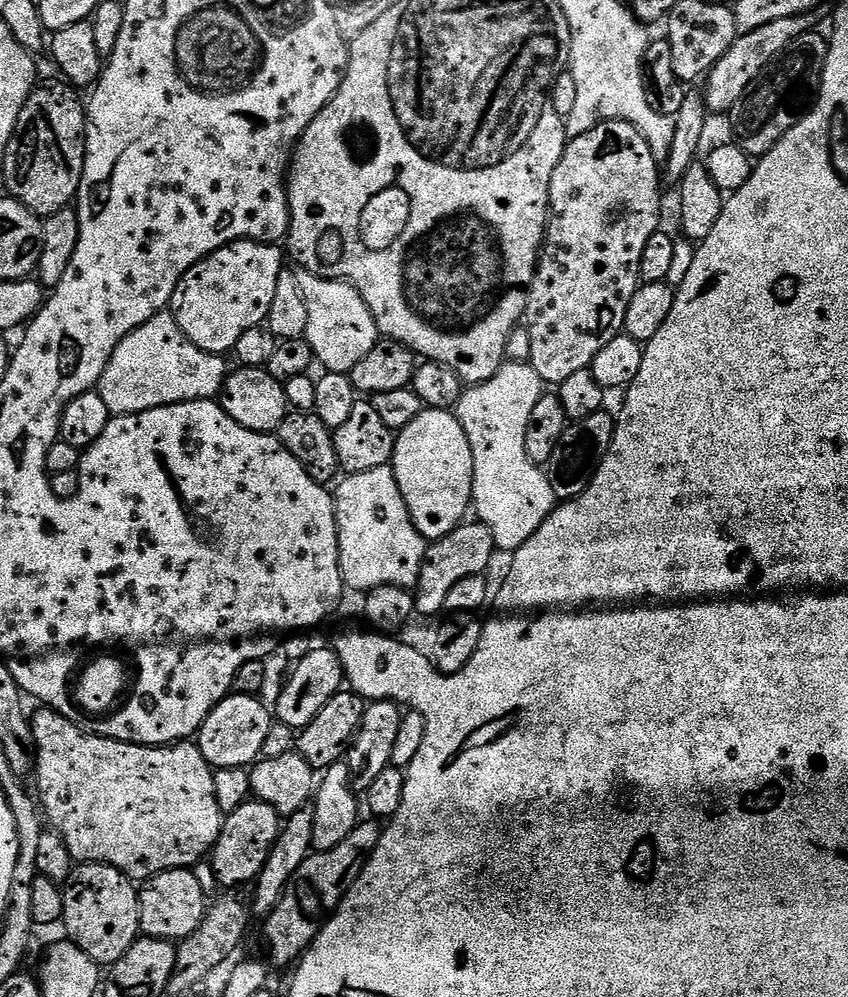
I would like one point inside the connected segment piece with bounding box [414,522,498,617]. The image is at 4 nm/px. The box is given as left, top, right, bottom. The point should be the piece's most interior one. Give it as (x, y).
(467, 551)

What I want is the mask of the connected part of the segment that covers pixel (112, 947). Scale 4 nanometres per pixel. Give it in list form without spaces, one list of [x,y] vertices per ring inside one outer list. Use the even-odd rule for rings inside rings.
[[[80,864],[73,867],[62,888],[64,894],[64,919],[62,928],[68,931],[67,939],[77,944],[97,965],[111,966],[130,950],[130,946],[141,935],[140,931],[140,898],[138,888],[127,876],[109,864]]]

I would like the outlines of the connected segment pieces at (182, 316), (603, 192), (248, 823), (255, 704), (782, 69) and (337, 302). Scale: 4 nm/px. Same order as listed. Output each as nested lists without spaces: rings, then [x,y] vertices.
[[[236,240],[203,256],[186,270],[172,295],[170,311],[194,346],[217,354],[231,353],[246,330],[259,328],[267,321],[278,278],[286,268],[285,253],[278,249],[276,244],[262,244],[259,240]]]
[[[606,120],[596,125],[586,134],[571,137],[565,143],[564,153],[554,166],[554,178],[550,178],[550,198],[548,199],[548,230],[544,234],[544,247],[540,249],[540,260],[536,264],[536,276],[528,288],[528,305],[524,311],[523,323],[530,334],[530,363],[545,385],[558,386],[570,374],[578,374],[578,370],[591,368],[598,350],[606,346],[615,336],[624,332],[624,319],[626,306],[630,306],[630,298],[634,298],[637,288],[642,281],[640,277],[640,259],[646,242],[661,227],[660,224],[660,184],[662,185],[662,172],[654,158],[652,148],[646,138],[630,122],[625,120]]]
[[[255,798],[227,813],[224,816],[224,824],[220,827],[220,837],[210,853],[210,863],[217,885],[228,890],[244,886],[240,884],[251,885],[262,866],[266,866],[266,858],[270,858],[276,839],[280,837],[281,827],[282,817],[269,804]]]
[[[229,694],[202,722],[194,743],[202,758],[214,770],[217,768],[248,768],[261,759],[262,742],[274,723],[273,713],[256,696]]]
[[[819,30],[802,34],[794,38],[794,42],[790,42],[790,46],[786,46],[780,56],[773,58],[764,67],[762,74],[754,78],[754,82],[750,82],[746,94],[742,94],[742,98],[730,113],[732,128],[737,136],[735,139],[746,149],[749,156],[765,156],[800,121],[801,109],[820,91],[829,43],[829,37],[825,33],[823,36]]]
[[[295,265],[292,270],[306,303],[307,330],[304,338],[315,361],[327,372],[350,374],[380,339],[372,311],[352,284],[343,280],[323,279]]]

